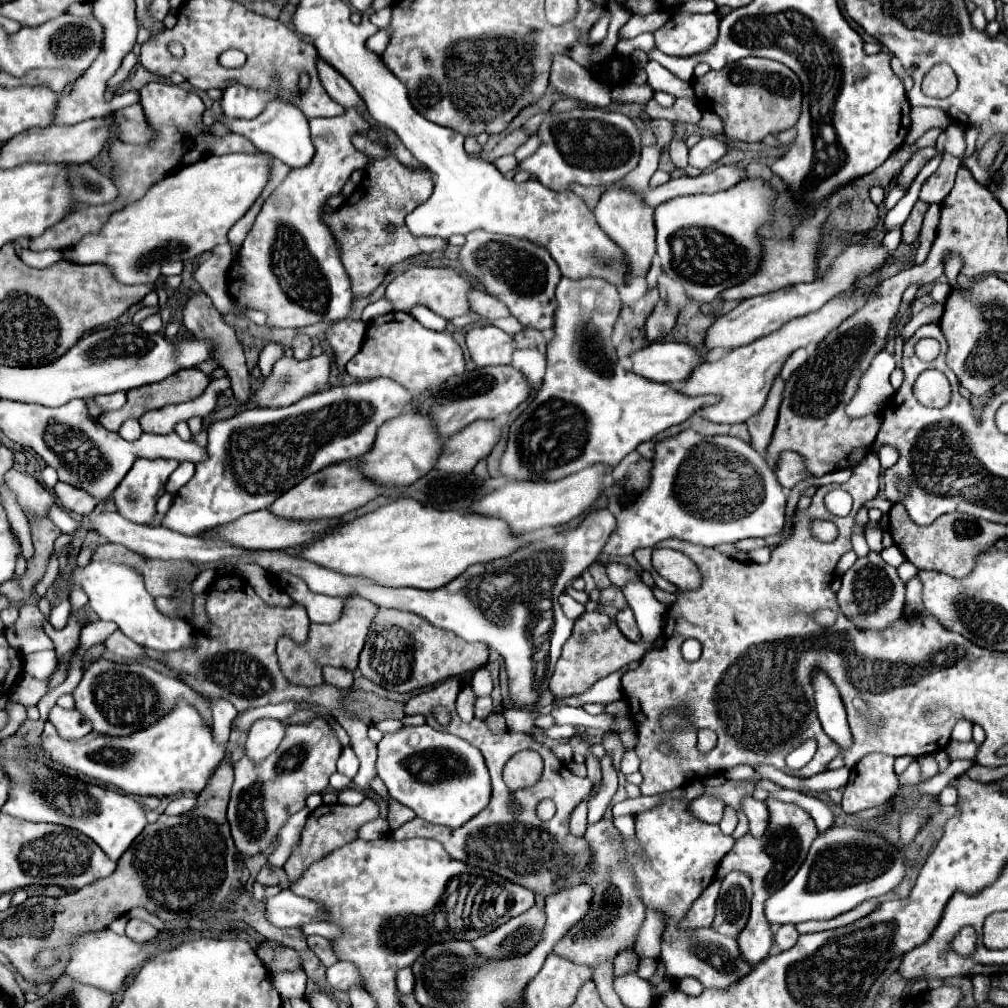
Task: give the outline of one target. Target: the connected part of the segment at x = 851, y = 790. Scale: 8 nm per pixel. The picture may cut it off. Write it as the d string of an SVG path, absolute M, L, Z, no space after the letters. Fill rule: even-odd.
M883 753L865 755L853 769L843 791L841 807L845 813L879 807L899 789L899 779L893 773L895 757Z

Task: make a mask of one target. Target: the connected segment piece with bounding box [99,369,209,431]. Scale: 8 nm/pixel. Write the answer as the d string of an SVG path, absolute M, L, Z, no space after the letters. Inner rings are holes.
M181 369L181 373L173 373L173 375L165 377L163 381L149 383L149 385L143 385L143 387L127 391L127 403L121 409L117 409L117 411L109 411L109 413L99 415L99 423L105 429L109 429L109 431L117 431L125 419L139 419L145 411L159 409L159 407L165 407L165 405L171 405L171 403L191 401L191 399L199 397L205 391L207 383L209 383L207 377L199 369Z

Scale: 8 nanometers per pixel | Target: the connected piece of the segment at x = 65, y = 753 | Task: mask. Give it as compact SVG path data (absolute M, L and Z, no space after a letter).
M179 703L169 715L161 717L155 725L125 737L109 737L101 733L87 733L81 739L63 739L47 721L41 733L41 749L53 763L87 775L91 781L119 787L129 795L175 795L181 791L201 793L207 779L225 757L225 747L217 745L211 737L211 727L203 723L199 713Z

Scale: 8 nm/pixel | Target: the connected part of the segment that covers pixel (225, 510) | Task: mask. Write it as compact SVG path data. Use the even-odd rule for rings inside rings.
M371 379L371 381L357 381L351 385L331 387L319 393L313 393L289 407L281 409L245 409L243 413L215 421L209 425L209 445L207 445L207 459L195 465L193 479L181 487L181 495L177 493L173 505L169 507L167 515L163 517L163 527L169 527L181 535L201 535L217 525L229 523L239 519L245 513L265 509L271 505L281 493L289 491L293 485L301 483L305 477L335 465L337 461L349 461L363 453L367 453L373 445L377 427L387 419L393 419L403 413L405 405L413 399L413 395L403 389L399 383L391 379Z

